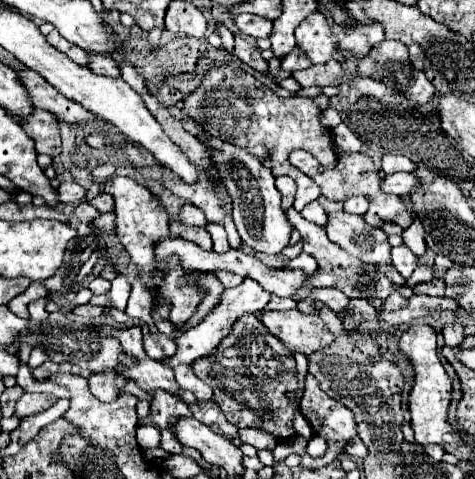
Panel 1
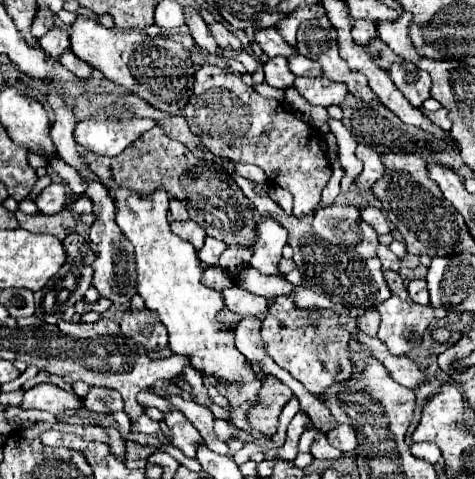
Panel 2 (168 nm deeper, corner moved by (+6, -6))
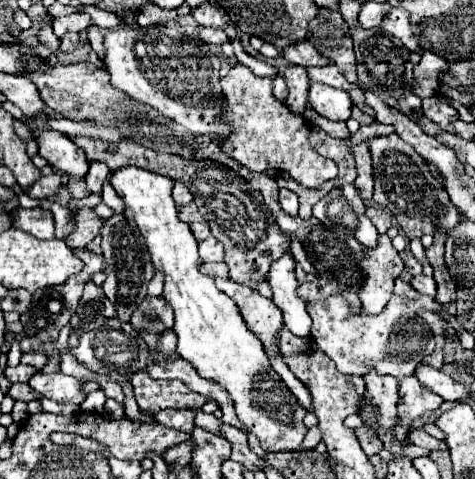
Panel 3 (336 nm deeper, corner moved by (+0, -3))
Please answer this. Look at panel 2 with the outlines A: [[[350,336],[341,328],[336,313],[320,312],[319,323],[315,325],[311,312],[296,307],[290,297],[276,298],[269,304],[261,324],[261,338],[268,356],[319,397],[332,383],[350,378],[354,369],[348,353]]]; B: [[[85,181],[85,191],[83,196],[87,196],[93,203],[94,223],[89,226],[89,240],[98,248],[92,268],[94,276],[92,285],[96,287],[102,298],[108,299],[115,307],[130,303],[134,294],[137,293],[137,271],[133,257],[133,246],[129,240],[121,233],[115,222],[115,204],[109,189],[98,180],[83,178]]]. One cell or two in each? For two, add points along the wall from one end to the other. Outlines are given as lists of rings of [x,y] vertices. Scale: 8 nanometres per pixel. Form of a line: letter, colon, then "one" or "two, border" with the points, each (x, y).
A: one
B: one

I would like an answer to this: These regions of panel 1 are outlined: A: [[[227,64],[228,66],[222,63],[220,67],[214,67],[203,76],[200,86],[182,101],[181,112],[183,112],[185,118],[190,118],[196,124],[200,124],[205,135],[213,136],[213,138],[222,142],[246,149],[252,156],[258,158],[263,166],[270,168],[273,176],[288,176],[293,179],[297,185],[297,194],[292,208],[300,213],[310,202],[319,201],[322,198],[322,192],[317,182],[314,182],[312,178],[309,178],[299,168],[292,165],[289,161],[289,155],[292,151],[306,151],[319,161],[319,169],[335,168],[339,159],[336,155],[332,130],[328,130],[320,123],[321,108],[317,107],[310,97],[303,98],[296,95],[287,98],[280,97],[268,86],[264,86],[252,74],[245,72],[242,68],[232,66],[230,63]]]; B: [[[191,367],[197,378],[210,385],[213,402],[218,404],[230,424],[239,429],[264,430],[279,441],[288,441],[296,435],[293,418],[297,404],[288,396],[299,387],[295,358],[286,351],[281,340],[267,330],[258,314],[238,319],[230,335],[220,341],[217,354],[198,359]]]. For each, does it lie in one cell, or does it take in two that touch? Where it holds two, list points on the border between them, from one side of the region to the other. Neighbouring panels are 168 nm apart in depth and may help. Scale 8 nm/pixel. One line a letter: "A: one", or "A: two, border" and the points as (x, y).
A: one
B: one

